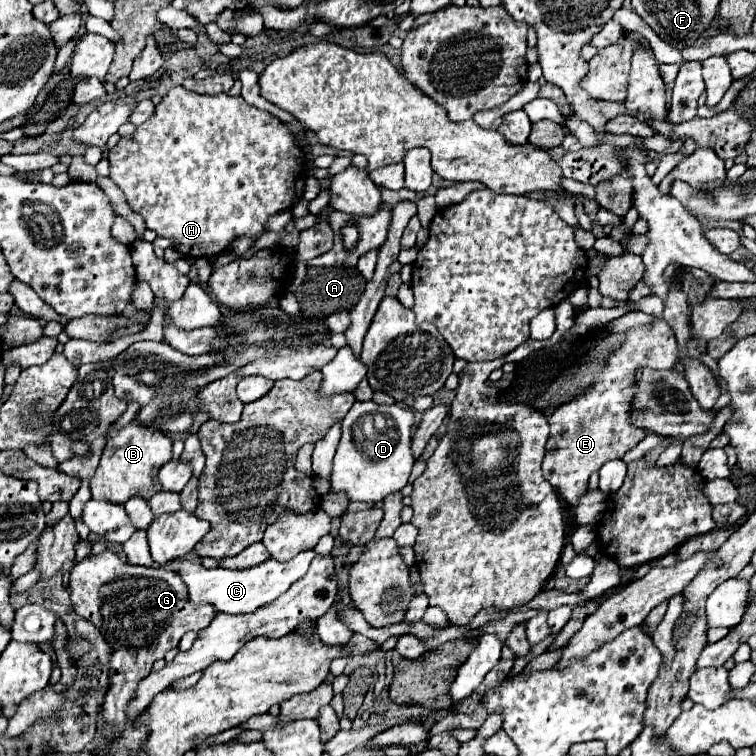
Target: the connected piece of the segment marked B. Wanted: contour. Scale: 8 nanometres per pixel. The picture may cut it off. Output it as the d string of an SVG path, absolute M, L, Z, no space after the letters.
M131 422L129 426L111 432L107 446L101 454L97 472L91 478L93 498L115 504L125 504L133 496L149 500L161 490L157 472L167 460L171 460L171 454L173 454L173 442L159 430L145 430L141 426L135 426L135 422Z

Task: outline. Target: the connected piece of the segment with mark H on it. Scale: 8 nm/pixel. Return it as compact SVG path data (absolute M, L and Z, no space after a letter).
M183 86L171 88L169 94L157 104L155 116L149 118L145 124L141 124L133 136L129 136L123 142L119 142L109 152L107 160L111 164L111 180L125 192L129 206L145 218L149 230L155 230L157 236L169 238L173 242L173 246L183 256L187 256L187 258L211 258L211 256L221 254L225 248L231 246L233 240L237 240L241 236L261 236L261 234L265 234L265 222L267 222L267 218L271 214L281 212L281 210L293 208L303 198L305 180L307 180L307 162L305 162L305 156L303 156L301 148L295 144L293 136L289 134L289 126L287 124L283 124L281 120L277 120L273 114L247 104L241 96L233 98L229 94L219 94L219 96L197 94L197 92L185 90Z

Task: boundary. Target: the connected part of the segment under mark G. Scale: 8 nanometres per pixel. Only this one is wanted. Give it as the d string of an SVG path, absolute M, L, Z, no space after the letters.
M105 550L101 554L93 554L83 558L81 562L75 564L71 570L71 580L69 580L69 594L75 612L93 622L107 642L113 646L113 656L111 656L111 686L105 696L103 704L103 734L105 736L115 736L123 724L125 724L125 708L131 702L139 682L149 676L153 662L163 658L167 650L177 648L181 636L189 630L203 630L209 626L209 622L215 618L215 608L213 606L195 606L189 602L187 588L183 586L179 574L173 574L171 570L163 566L133 566L133 564L123 564L123 560L113 552Z

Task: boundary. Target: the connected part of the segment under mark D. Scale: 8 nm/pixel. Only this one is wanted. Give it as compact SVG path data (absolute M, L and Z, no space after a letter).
M355 402L341 422L341 440L333 458L331 490L347 492L351 502L381 502L387 494L399 492L411 474L411 426L413 412L401 404L383 406L369 402Z

